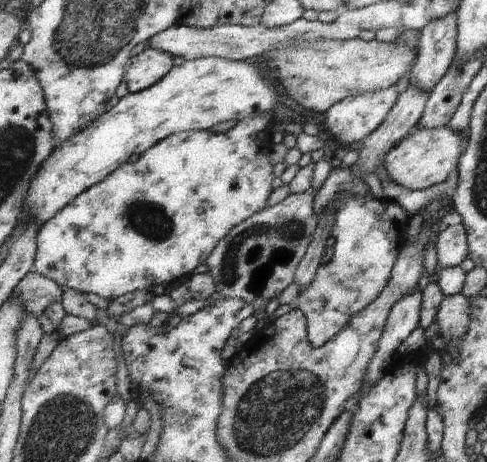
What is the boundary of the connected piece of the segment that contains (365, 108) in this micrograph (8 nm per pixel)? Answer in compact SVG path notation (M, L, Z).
M395 85L375 92L347 97L328 110L324 120L324 128L328 130L330 138L347 146L351 142L363 142L364 138L367 138L384 124L399 98L400 94L395 90Z

